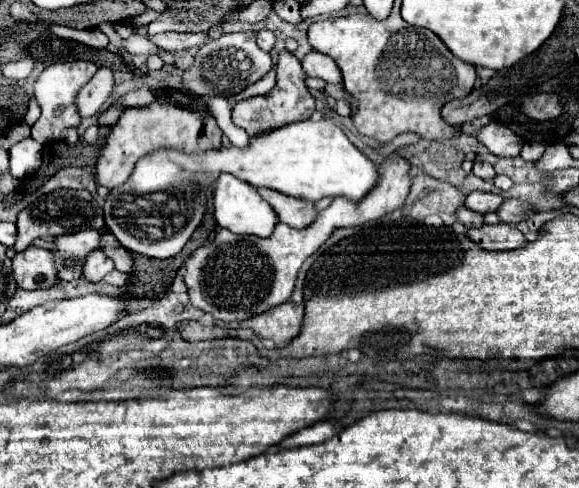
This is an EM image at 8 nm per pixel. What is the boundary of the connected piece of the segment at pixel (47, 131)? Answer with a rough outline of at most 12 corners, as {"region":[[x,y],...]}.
{"region":[[56,62],[34,82],[40,144],[80,124],[76,94],[98,66]]}

